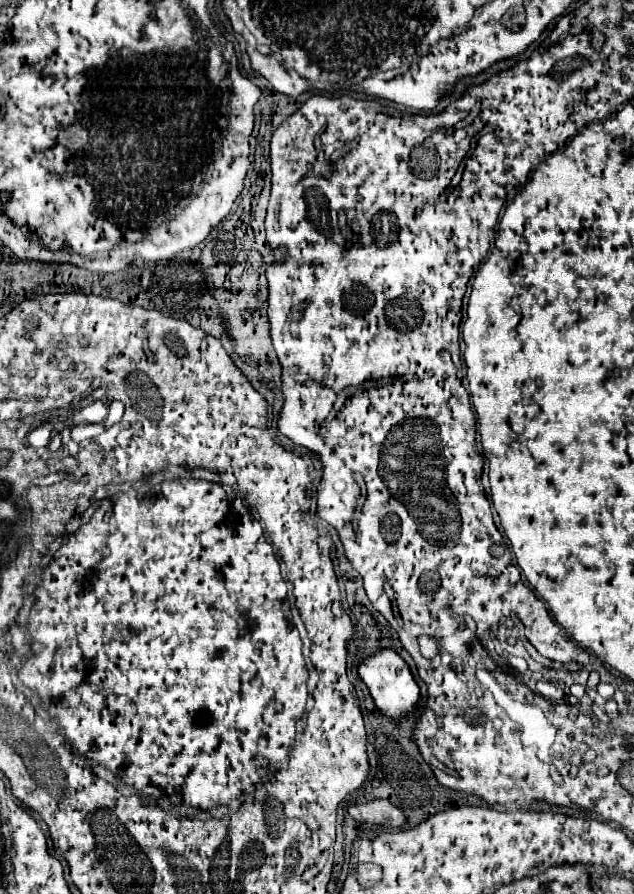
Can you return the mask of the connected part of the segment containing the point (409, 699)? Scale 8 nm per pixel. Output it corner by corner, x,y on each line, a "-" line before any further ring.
379,649
371,657
359,663
357,667
361,679
367,683
371,697
377,705
377,709
387,715
389,719
401,719
409,711
413,711
415,703
419,701
419,687
409,671
409,665
393,651
393,649

